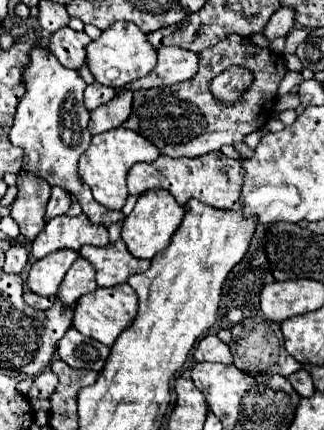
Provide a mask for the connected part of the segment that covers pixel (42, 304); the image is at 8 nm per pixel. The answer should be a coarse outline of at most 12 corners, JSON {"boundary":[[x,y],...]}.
{"boundary":[[25,291],[23,299],[27,305],[37,309],[49,309],[55,297],[33,295]]}

